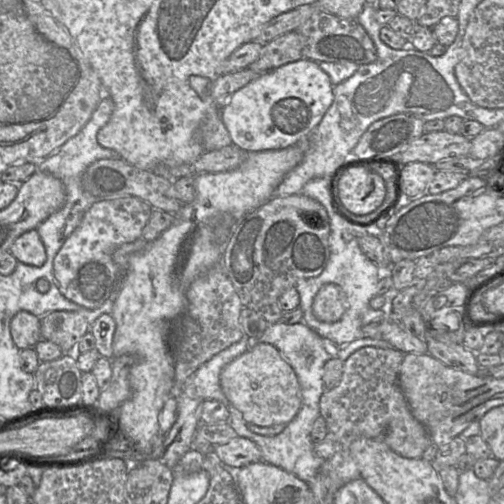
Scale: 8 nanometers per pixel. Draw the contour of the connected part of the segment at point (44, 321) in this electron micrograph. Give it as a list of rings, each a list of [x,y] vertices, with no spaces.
[[[53,311],[40,320],[41,338],[57,344],[64,354],[77,360],[76,344],[90,332],[91,325],[78,312]]]

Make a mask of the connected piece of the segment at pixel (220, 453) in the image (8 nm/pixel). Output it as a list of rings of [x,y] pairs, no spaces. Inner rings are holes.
[[[237,436],[226,444],[213,446],[214,456],[231,470],[238,470],[246,465],[262,461],[258,446],[243,437]]]

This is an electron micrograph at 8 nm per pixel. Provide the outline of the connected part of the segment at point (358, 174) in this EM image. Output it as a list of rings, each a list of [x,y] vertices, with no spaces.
[[[371,167],[351,168],[338,182],[339,205],[348,214],[367,215],[383,204],[386,191],[385,178]]]

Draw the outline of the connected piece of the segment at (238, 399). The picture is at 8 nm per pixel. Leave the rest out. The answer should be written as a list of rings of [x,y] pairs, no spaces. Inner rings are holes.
[[[257,344],[227,364],[220,374],[220,385],[245,422],[259,427],[287,425],[301,407],[297,376],[277,348],[271,344]]]

